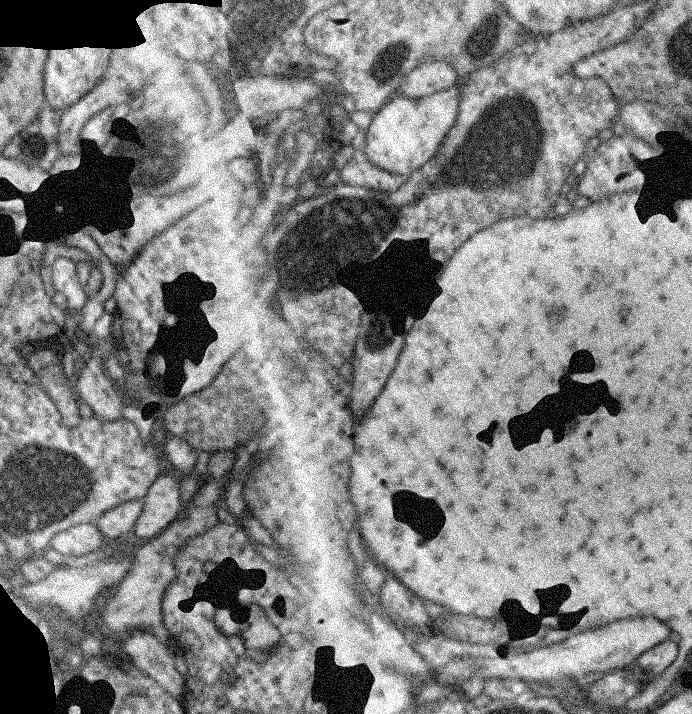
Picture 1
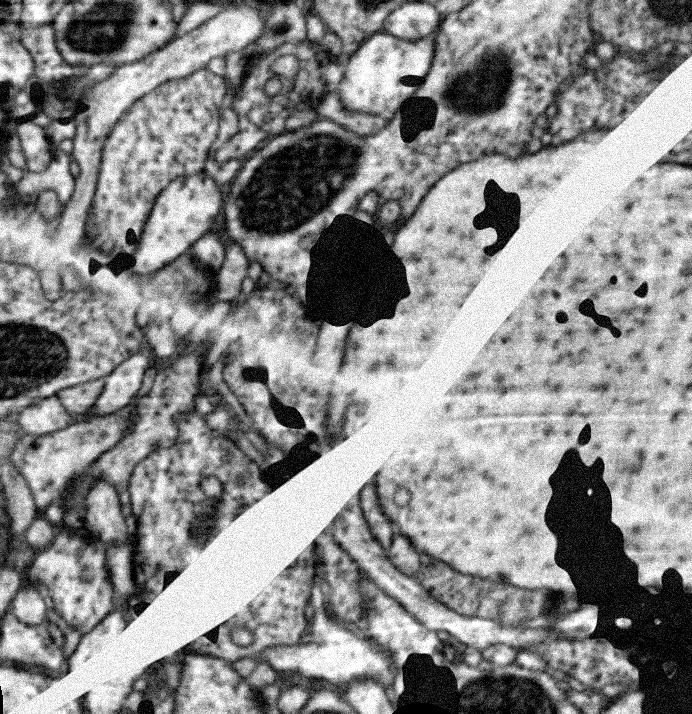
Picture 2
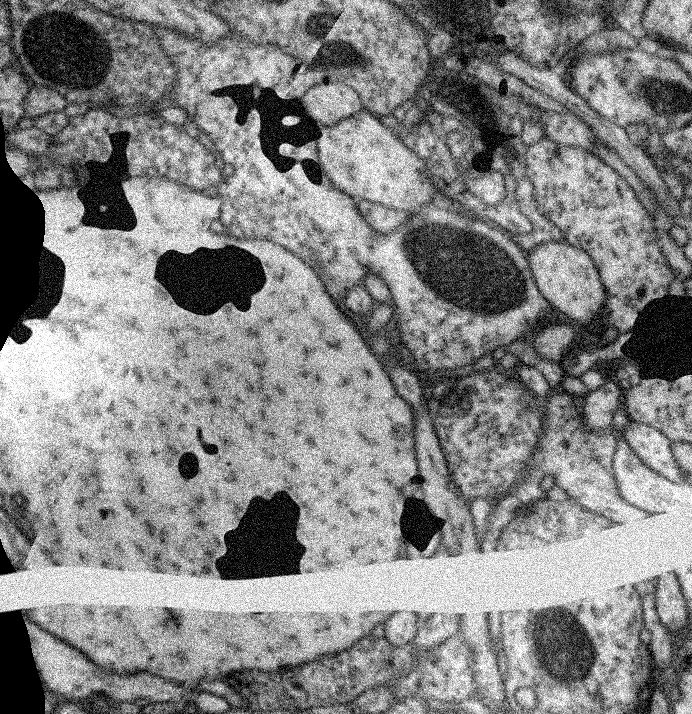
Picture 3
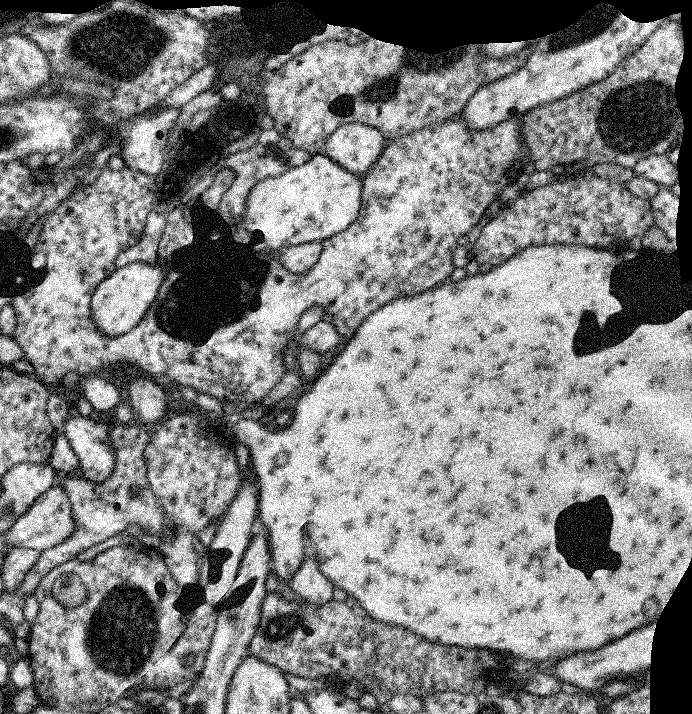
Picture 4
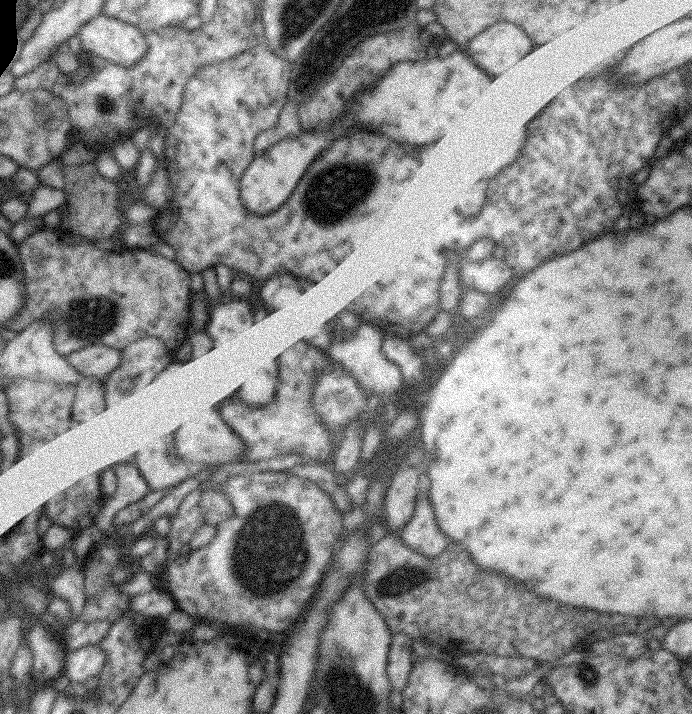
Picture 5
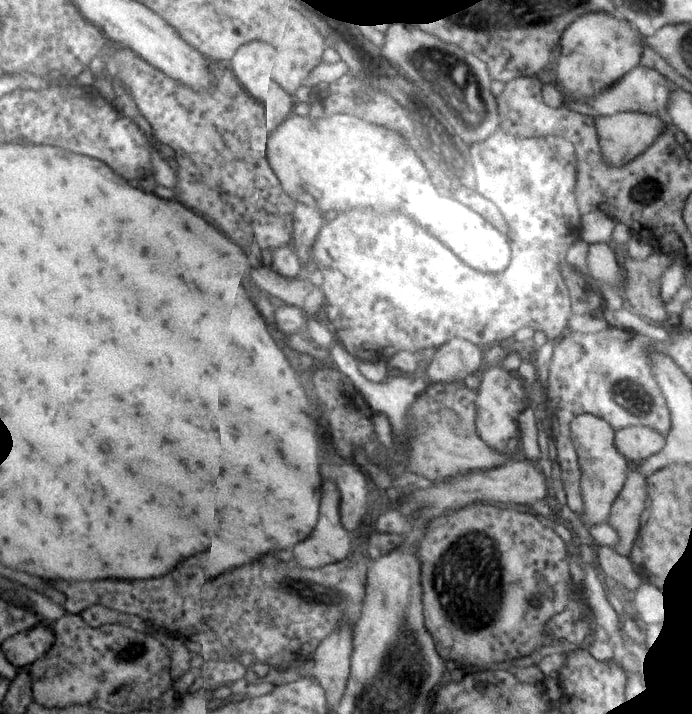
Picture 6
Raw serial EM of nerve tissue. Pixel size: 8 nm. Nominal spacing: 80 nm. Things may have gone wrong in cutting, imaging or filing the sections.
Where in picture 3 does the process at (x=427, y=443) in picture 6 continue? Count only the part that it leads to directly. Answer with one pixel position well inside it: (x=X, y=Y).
(x=580, y=461)

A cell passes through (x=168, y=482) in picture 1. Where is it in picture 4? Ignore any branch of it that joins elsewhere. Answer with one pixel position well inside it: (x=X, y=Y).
(x=27, y=482)

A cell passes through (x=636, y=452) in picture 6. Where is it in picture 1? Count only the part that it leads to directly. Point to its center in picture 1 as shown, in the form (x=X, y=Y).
(x=115, y=524)

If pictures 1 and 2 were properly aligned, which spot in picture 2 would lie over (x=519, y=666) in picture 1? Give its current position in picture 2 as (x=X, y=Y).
(x=514, y=635)

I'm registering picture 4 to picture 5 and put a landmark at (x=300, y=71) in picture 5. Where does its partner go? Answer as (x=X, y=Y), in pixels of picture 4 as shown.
(x=159, y=193)

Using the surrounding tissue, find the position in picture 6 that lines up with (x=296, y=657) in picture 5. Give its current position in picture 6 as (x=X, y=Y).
(x=431, y=689)

